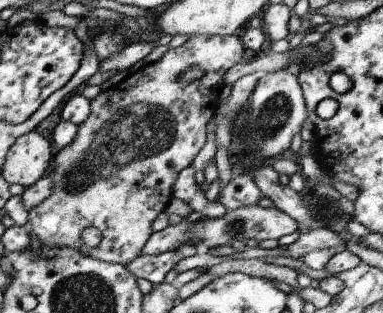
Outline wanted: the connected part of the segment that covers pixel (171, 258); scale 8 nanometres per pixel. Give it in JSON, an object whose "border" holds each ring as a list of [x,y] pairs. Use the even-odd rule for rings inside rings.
{"border":[[[176,251],[155,255],[139,255],[128,263],[125,268],[134,278],[144,278],[152,285],[159,284],[167,271],[175,266],[181,256]]]}

